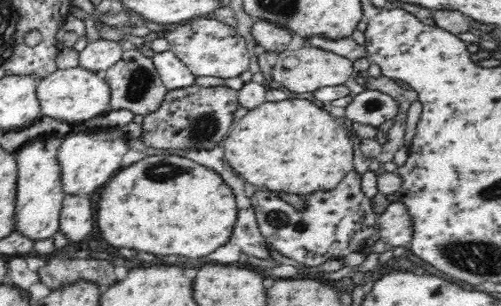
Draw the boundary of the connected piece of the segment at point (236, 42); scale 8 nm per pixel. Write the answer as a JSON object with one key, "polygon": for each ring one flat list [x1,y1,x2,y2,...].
{"polygon":[[200,17,180,23,179,27,170,30,163,37,169,45,169,50,188,66,196,77,238,77,248,71,250,55,246,41,231,24,222,23,214,18]]}

